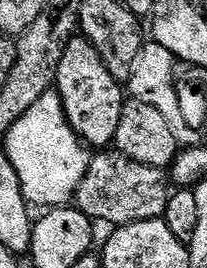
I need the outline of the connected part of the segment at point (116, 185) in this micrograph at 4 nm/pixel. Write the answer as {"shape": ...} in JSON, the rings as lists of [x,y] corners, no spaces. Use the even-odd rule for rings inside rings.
{"shape":[[[105,149],[90,158],[89,168],[75,196],[75,206],[78,211],[81,211],[91,220],[100,221],[102,219],[105,223],[113,223],[112,225],[124,225],[162,218],[170,194],[169,179],[162,168],[147,167],[137,161],[131,161],[116,149]]]}

